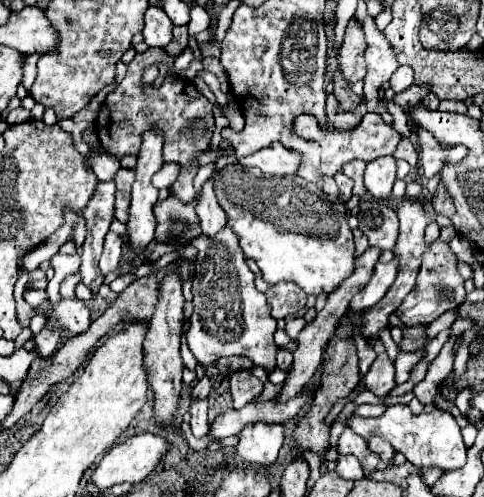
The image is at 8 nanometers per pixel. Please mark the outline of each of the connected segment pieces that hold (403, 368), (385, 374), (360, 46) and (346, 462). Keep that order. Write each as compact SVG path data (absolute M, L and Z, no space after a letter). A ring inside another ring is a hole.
M400 353L398 359L396 359L396 385L402 385L408 375L410 375L410 369L418 363L420 355L418 353Z
M386 353L376 357L370 371L364 375L364 385L378 397L384 397L394 389L394 363Z
M352 17L348 21L344 43L340 47L340 57L338 57L342 73L350 83L356 83L366 75L366 61L364 61L366 47L368 43L362 31L362 23L356 17Z
M342 455L342 457L338 457L336 473L338 473L338 477L348 479L348 481L358 481L358 479L364 477L358 459L354 459L352 455Z

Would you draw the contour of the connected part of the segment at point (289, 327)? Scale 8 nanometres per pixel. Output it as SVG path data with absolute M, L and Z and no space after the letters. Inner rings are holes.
M294 318L286 323L285 331L293 341L296 341L299 332L304 328L305 325L306 321L304 318Z

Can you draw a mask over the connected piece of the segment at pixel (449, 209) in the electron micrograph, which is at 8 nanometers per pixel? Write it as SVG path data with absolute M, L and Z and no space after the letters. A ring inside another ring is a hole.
M440 181L438 183L438 189L436 189L436 193L434 193L434 197L432 197L432 205L434 205L434 211L436 213L442 213L442 215L446 215L446 217L452 217L454 215L454 203L452 203L452 197L450 197L450 193L446 191L446 187L444 187L444 183Z

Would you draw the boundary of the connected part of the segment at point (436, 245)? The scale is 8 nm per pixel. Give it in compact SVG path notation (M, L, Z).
M436 239L432 243L426 245L426 251L422 255L422 267L420 267L420 273L418 273L418 279L416 279L416 285L414 289L410 291L410 295L404 299L402 307L396 311L396 315L402 319L404 325L418 325L418 323L424 323L422 319L428 319L426 323L430 323L434 317L434 311L430 313L430 309L452 309L460 303L464 303L466 299L466 291L464 291L464 279L460 277L458 269L458 259L456 255L452 253L450 245L444 243L442 239Z

